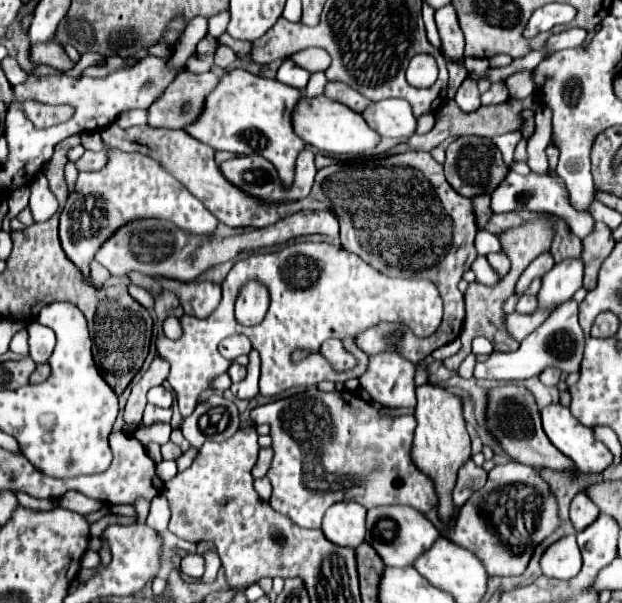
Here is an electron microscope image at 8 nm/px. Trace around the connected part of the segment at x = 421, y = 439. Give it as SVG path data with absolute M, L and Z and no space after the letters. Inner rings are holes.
M425 383L417 387L415 419L417 419L417 429L415 429L411 457L413 457L413 463L417 463L417 467L433 479L437 497L439 497L439 517L443 521L449 521L453 513L451 491L455 487L457 471L471 457L471 443L469 443L469 435L463 419L463 401L459 395L443 387Z

